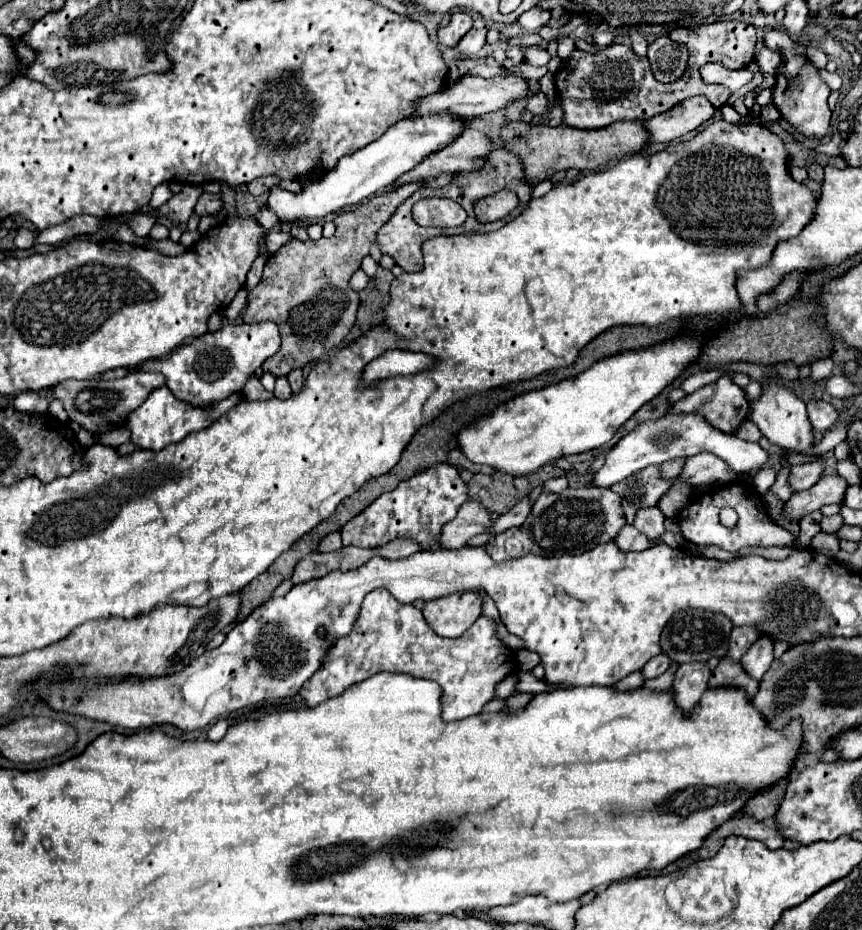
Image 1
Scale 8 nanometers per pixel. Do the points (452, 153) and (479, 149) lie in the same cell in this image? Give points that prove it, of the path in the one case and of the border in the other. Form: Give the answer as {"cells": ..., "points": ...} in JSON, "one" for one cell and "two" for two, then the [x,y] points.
{"cells":"one","points":[[466,149]]}

